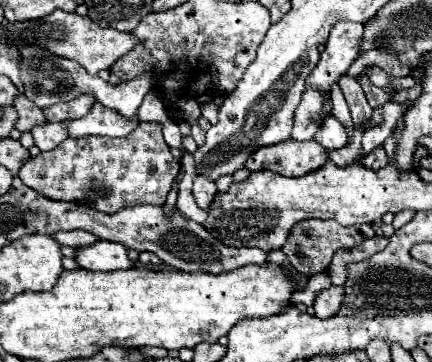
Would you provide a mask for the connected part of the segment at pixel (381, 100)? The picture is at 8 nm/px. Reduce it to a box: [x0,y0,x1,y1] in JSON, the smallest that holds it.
[360,74,394,109]

